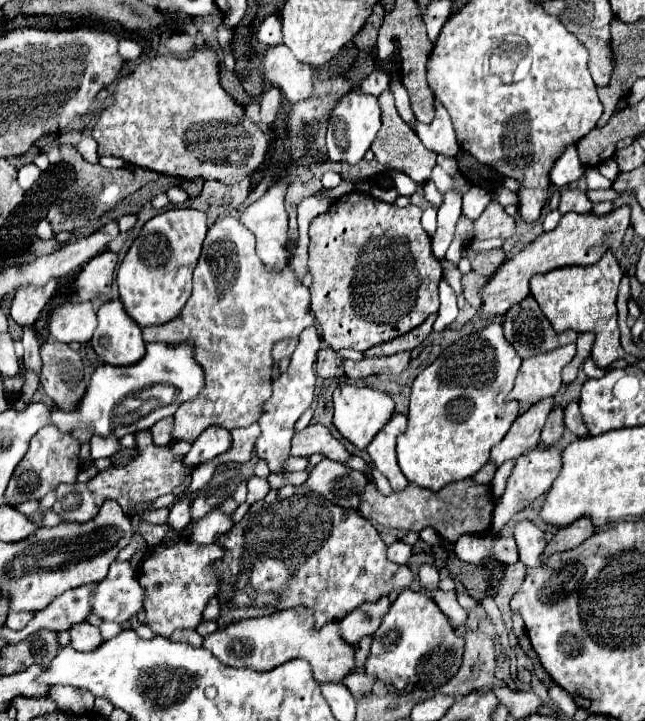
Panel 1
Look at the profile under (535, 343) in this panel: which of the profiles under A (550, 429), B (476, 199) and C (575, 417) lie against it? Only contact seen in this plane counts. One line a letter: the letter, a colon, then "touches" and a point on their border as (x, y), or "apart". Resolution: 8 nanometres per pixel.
A: apart
B: apart
C: apart

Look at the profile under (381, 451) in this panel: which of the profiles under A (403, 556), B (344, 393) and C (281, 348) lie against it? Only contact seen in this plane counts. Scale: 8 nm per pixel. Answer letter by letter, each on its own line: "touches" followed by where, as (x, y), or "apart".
A: apart
B: touches (379, 431)
C: apart

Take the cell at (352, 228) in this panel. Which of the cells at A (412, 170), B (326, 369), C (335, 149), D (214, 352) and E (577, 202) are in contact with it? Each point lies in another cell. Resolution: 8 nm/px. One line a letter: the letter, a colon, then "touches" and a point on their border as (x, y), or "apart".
A: apart
B: touches (330, 345)
C: apart
D: touches (310, 304)
E: apart

